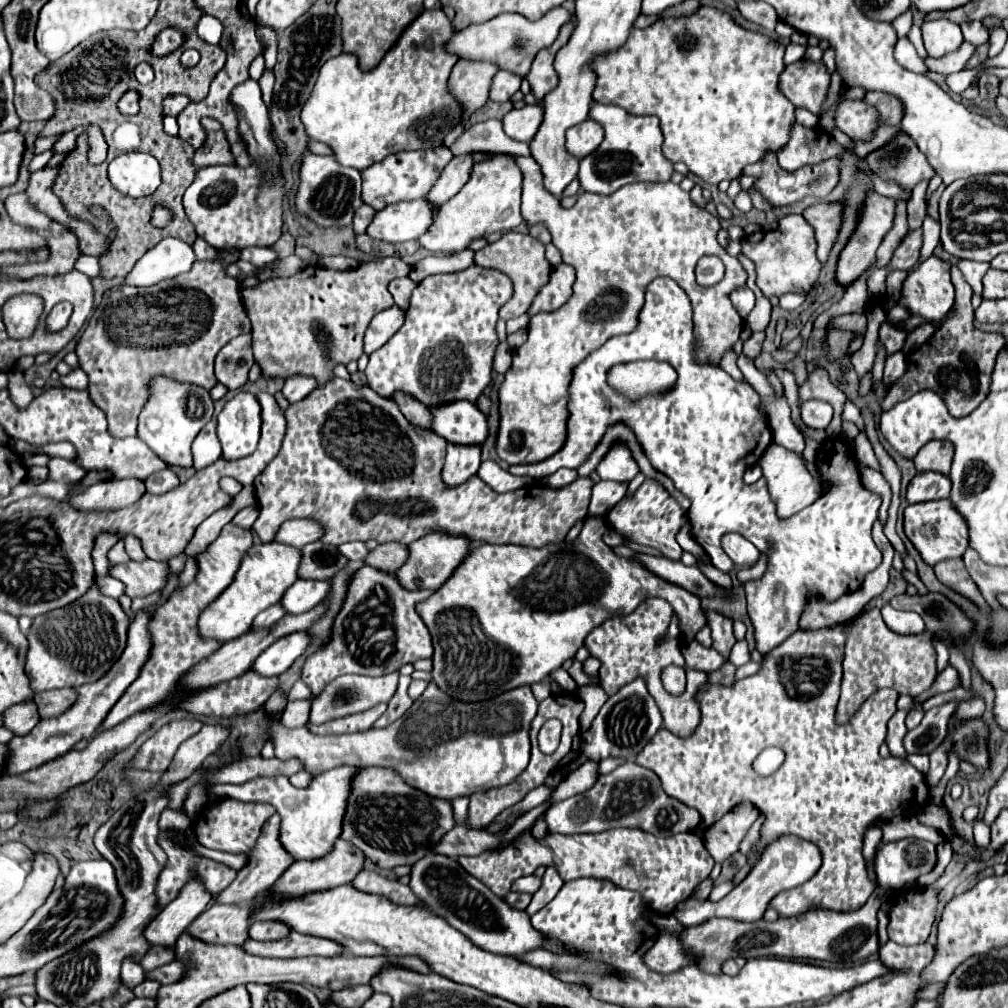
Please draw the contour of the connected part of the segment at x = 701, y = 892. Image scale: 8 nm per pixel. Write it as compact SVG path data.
M709 877L696 887L692 896L699 900L707 900L713 886L713 880Z

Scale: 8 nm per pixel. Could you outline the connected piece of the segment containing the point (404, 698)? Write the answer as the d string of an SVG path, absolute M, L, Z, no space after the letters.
M400 676L400 684L398 684L398 690L394 694L394 698L388 702L388 710L374 722L374 728L384 728L388 724L392 724L394 720L398 720L410 706L412 706L412 700L408 698L406 690L410 686L412 678L410 676Z

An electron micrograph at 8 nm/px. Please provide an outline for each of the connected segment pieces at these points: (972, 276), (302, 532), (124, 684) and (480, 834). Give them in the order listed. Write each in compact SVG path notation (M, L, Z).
M962 260L960 264L958 264L958 268L962 270L962 274L966 276L966 282L972 286L972 290L974 290L974 294L978 294L978 296L982 296L982 276L986 274L986 270L990 268L990 264L986 264L986 262L968 262L968 260Z
M288 520L276 532L274 540L296 546L296 548L304 548L306 544L320 540L322 534L324 534L324 528L314 520Z
M140 610L134 616L130 630L128 630L128 646L126 646L124 654L120 656L120 660L110 668L108 676L102 676L100 680L96 680L92 684L84 684L84 686L76 688L78 700L68 712L64 712L62 716L56 716L56 718L40 720L26 736L14 736L8 742L10 756L8 756L8 764L6 764L6 774L22 774L40 764L54 760L56 756L64 756L66 752L72 750L72 746L76 742L90 740L98 732L100 724L104 722L104 718L108 716L112 706L120 700L120 696L126 692L126 688L136 680L136 674L140 674L144 660L148 660L148 652L152 648L152 642L148 636L148 620L150 620L150 612L144 612L144 610Z
M456 826L452 828L442 840L440 844L436 846L436 850L432 850L434 854L444 854L448 858L458 858L458 856L476 856L476 854L482 854L486 848L492 848L494 844L500 842L500 838L504 836L504 832L500 834L488 834L486 830L470 830L466 826Z

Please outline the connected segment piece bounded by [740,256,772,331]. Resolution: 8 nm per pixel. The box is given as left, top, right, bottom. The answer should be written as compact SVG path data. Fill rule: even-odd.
M740 256L740 262L744 270L748 272L746 285L754 292L756 303L746 318L746 324L752 331L764 331L771 319L772 306L767 298L764 298L761 290L756 286L756 272L752 268L752 262L746 256Z

